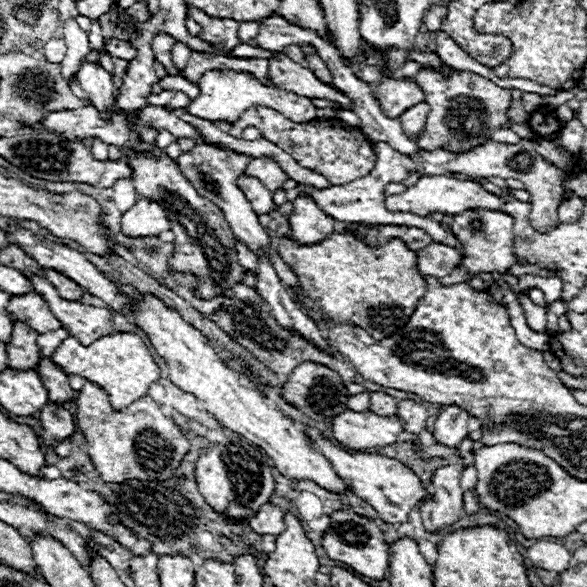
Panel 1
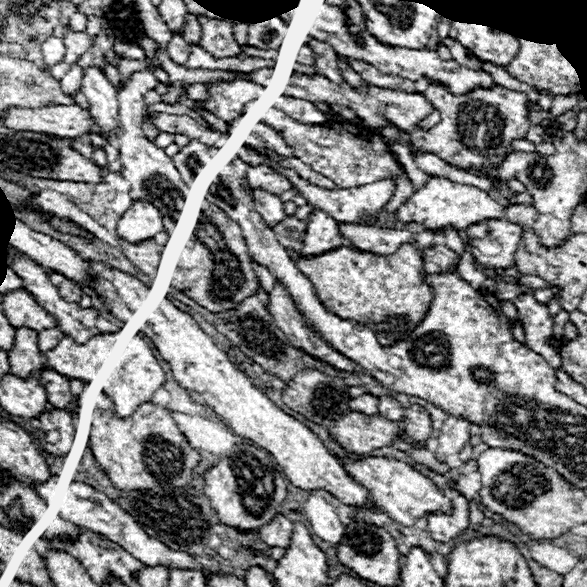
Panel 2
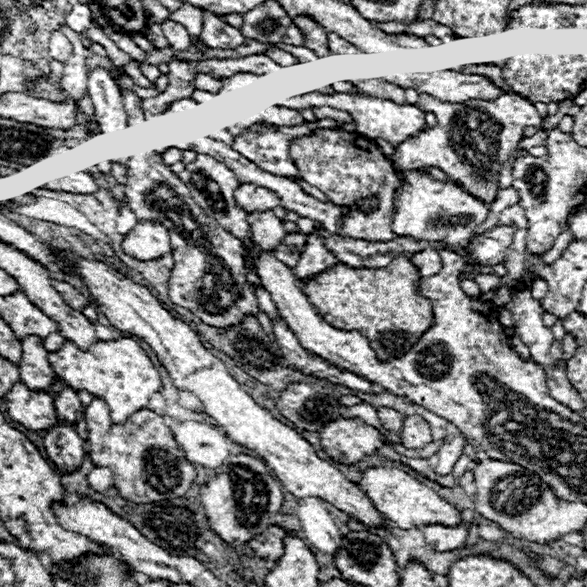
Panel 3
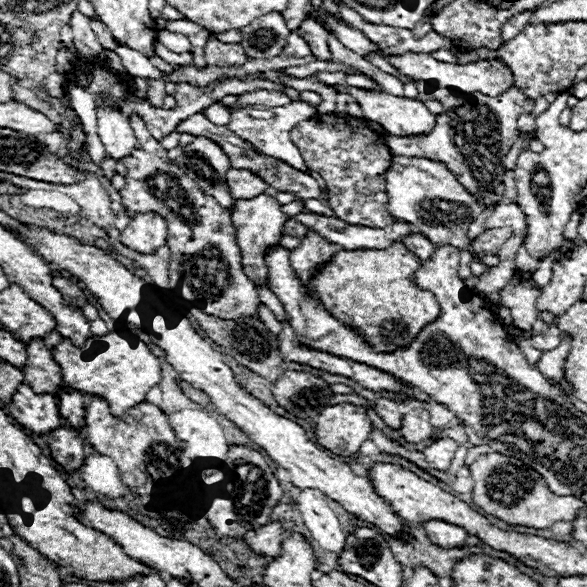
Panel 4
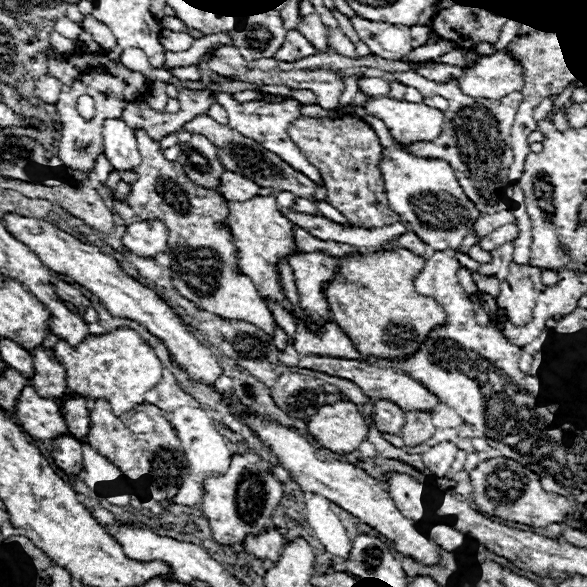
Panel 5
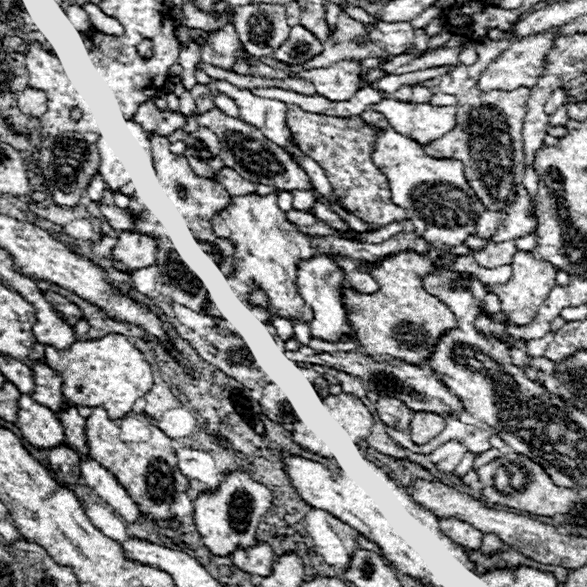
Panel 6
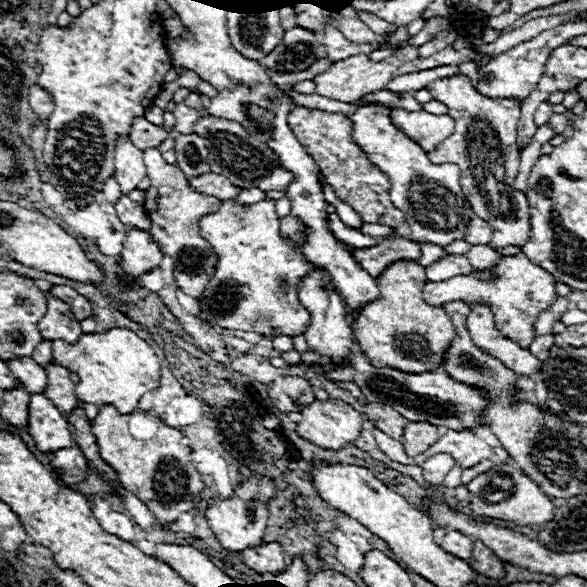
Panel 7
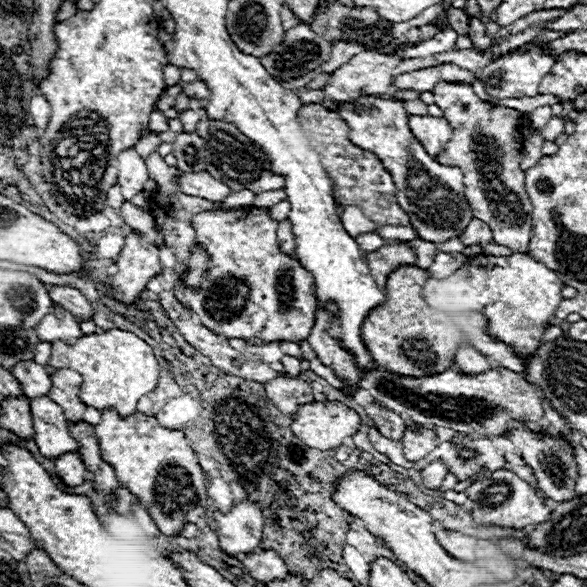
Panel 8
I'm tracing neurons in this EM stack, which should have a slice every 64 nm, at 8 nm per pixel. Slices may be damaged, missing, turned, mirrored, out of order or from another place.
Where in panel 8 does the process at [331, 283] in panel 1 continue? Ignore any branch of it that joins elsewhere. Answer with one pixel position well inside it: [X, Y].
[404, 334]

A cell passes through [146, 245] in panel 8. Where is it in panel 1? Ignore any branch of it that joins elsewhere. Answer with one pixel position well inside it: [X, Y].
[146, 219]

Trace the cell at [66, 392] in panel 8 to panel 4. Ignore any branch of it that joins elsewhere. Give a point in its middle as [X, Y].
[41, 372]

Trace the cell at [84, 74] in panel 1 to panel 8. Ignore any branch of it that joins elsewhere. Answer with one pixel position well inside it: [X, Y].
[133, 173]

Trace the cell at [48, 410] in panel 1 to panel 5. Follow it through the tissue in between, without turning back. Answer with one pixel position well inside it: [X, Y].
[67, 450]

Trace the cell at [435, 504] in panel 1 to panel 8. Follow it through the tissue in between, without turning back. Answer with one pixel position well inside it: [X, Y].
[458, 545]

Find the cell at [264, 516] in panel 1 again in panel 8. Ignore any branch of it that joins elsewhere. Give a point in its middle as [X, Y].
[265, 565]

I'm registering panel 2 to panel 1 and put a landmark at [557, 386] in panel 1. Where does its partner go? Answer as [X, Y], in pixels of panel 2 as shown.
[559, 387]

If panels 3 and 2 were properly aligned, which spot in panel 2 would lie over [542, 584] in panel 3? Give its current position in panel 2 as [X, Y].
[543, 576]

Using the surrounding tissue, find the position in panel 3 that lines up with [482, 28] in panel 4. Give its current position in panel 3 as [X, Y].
[480, 16]

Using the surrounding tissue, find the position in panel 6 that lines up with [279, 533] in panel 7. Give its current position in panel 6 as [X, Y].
[269, 541]

